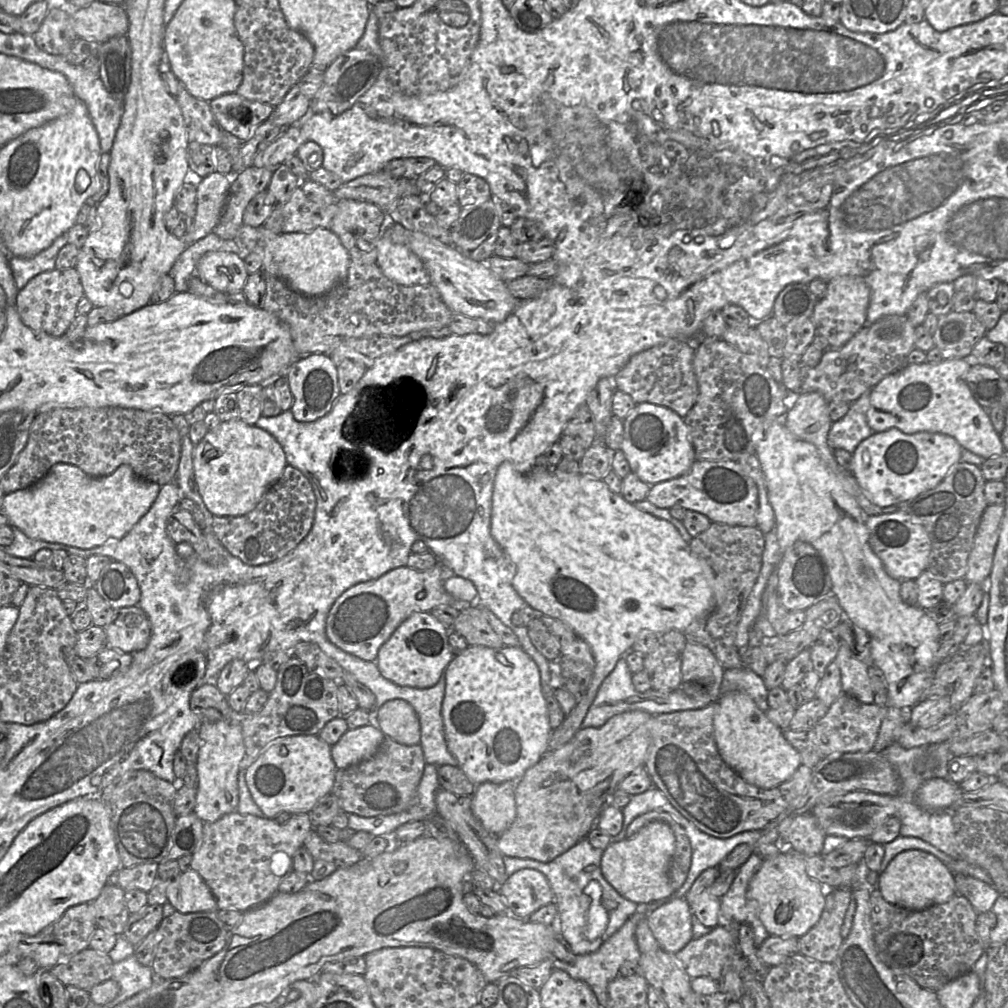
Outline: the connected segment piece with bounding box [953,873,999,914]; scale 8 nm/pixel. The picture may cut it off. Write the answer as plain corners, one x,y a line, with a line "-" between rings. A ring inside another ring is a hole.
962,873
953,874
956,894
965,897
978,914
992,909
999,893
990,885

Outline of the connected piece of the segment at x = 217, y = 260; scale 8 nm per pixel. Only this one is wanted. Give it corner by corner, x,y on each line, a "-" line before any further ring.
225,251
204,254
197,263
196,275
226,294
241,292
249,276
243,255

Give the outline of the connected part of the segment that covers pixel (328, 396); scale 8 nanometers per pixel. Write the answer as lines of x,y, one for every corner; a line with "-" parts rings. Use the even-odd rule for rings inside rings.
313,353
299,356
287,369
286,378
293,394
291,412
299,422
313,422
327,415
341,395
337,366
329,355

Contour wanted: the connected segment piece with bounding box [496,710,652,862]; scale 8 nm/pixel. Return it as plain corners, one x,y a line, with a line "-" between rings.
631,710
622,712
612,716
604,725
600,727
581,727
576,734
565,743
563,746
553,751
548,751
541,759
523,774
517,780
515,786
515,804
516,816
512,824
503,833
496,836
497,847
503,856
533,859
540,862
549,862
561,855
580,840
585,839
593,827
596,827
596,822
603,808
609,803
613,792
617,789
618,783
630,773
645,767
646,754
649,746
649,731
647,722
651,718
651,714
642,710

